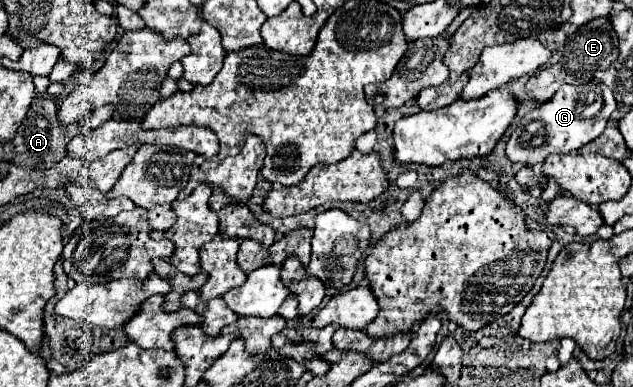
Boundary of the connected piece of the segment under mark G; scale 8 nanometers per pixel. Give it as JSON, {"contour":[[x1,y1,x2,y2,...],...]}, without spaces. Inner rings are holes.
{"contour":[[564,84,552,100,540,104,532,112,528,112,512,132,508,144,506,144,506,158,514,164,524,166,536,166,546,160,550,154,570,154,586,146,588,142,596,140,610,120,612,112,616,110,616,100,612,90,606,84,584,84,584,86,570,86],[534,136,546,136,542,146,528,148,528,142]]}

